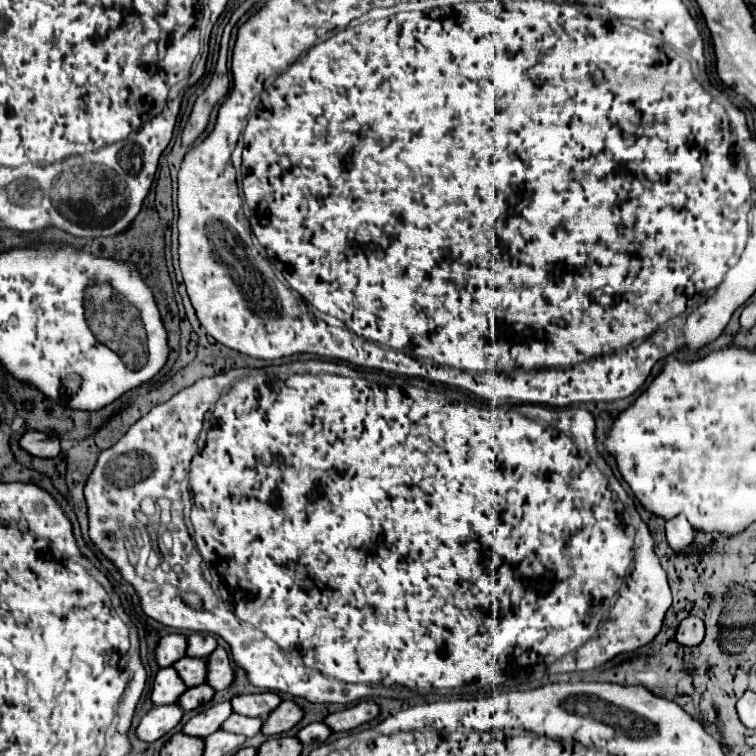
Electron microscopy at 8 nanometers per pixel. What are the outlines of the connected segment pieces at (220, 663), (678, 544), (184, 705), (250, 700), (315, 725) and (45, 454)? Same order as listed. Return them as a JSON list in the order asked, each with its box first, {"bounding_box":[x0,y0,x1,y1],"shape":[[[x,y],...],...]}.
[{"bounding_box":[206,648,234,690],"shape":[[[216,648],[212,652],[210,658],[206,658],[206,664],[208,664],[208,674],[206,674],[206,682],[214,688],[214,690],[224,690],[230,686],[232,678],[234,678],[234,672],[230,668],[230,658],[226,654],[224,648]]]},{"bounding_box":[666,516,694,550],"shape":[[[676,516],[674,520],[666,522],[666,538],[674,550],[686,550],[694,544],[694,530],[684,516]]]},{"bounding_box":[178,684,214,712],"shape":[[[200,684],[200,686],[188,688],[188,690],[178,698],[178,706],[180,706],[184,712],[188,712],[188,710],[194,710],[194,708],[198,708],[200,704],[208,702],[212,696],[214,696],[214,690],[212,690],[208,684]]]},{"bounding_box":[232,692,282,718],"shape":[[[274,692],[236,696],[236,698],[232,698],[232,712],[242,714],[242,716],[262,716],[262,718],[266,718],[280,702],[282,702],[282,698]]]},{"bounding_box":[296,722,330,744],"shape":[[[312,722],[312,724],[308,724],[308,726],[304,726],[298,734],[296,734],[296,738],[302,742],[302,744],[322,744],[322,742],[326,742],[328,738],[330,738],[330,728],[326,726],[326,724],[322,724],[322,722]]]},{"bounding_box":[18,432,60,458],"shape":[[[26,432],[18,440],[20,448],[32,456],[40,458],[54,458],[60,454],[60,440],[56,436],[46,436],[42,432]]]}]

